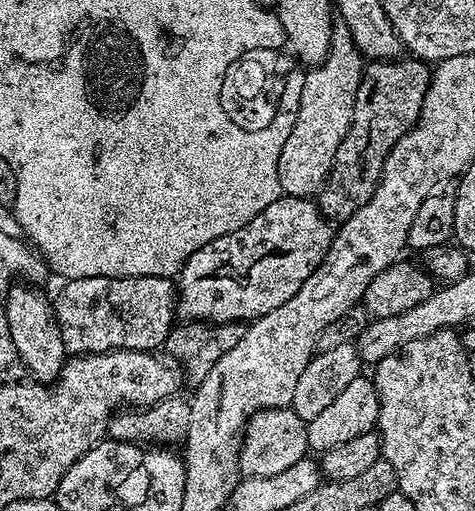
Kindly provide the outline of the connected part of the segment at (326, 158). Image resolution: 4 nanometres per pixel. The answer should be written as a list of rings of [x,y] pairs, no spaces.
[[[335,23],[330,30],[330,46],[326,50],[326,57],[307,71],[310,73],[303,78],[302,89],[296,92],[292,134],[288,134],[284,150],[280,150],[278,163],[278,186],[285,195],[310,198],[322,187],[334,164],[336,150],[340,150],[344,134],[348,134],[363,67],[364,57],[348,26]]]

